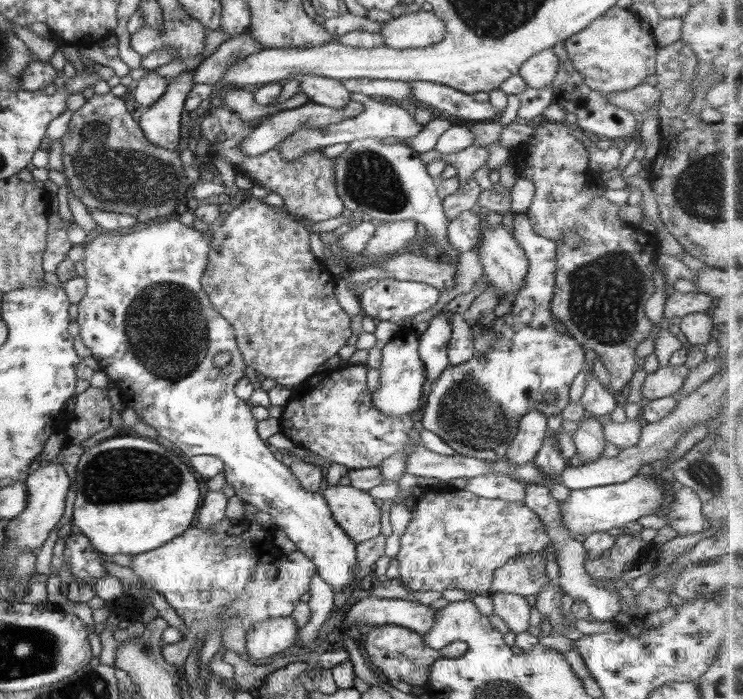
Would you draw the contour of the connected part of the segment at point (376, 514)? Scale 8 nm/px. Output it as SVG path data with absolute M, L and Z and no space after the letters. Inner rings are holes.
M328 485L322 496L334 520L358 544L380 534L380 508L369 491L352 485Z

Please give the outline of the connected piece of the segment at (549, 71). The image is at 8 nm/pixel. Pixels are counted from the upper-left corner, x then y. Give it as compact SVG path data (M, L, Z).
M546 49L528 58L520 67L519 74L528 88L542 89L555 79L559 64L556 53L552 49Z

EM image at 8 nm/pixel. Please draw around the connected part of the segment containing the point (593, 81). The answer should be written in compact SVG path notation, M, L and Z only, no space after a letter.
M612 6L590 26L564 41L564 47L574 68L582 74L590 89L606 96L623 92L644 83L644 79L656 72L658 46L652 32L644 30L638 16L628 8Z

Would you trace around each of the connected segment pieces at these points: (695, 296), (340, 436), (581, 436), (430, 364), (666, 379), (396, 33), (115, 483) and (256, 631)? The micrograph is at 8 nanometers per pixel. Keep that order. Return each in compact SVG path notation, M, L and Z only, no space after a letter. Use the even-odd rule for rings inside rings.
M675 292L669 296L663 311L664 324L672 324L675 317L684 317L688 314L709 313L715 304L715 298L701 294L700 292L690 292L681 294Z
M349 364L347 367L316 373L307 378L291 389L291 396L282 407L282 416L279 418L280 433L288 436L297 446L327 458L330 463L344 464L352 470L379 467L385 458L410 444L407 433L414 427L414 420L410 415L387 416L376 409L372 403L372 393L366 385L366 374L366 365Z
M584 416L578 423L578 430L572 434L571 440L577 448L578 464L584 465L602 456L607 441L603 436L602 419Z
M441 312L430 321L430 325L426 331L419 336L420 347L418 353L420 359L425 363L426 381L434 382L444 370L449 368L447 358L447 345L451 340L452 328L451 313Z
M667 365L647 374L642 383L642 396L644 401L658 398L674 397L684 386L690 369L684 366Z
M432 11L392 16L377 32L384 38L384 46L396 50L431 47L444 39L446 26Z
M127 434L111 437L85 449L75 471L76 499L72 524L78 526L79 532L86 536L97 552L110 558L114 554L142 554L174 540L194 522L196 510L202 502L200 484L187 459L175 449L170 450L152 439Z
M292 616L262 619L245 629L247 658L268 659L283 654L294 643L298 624Z

